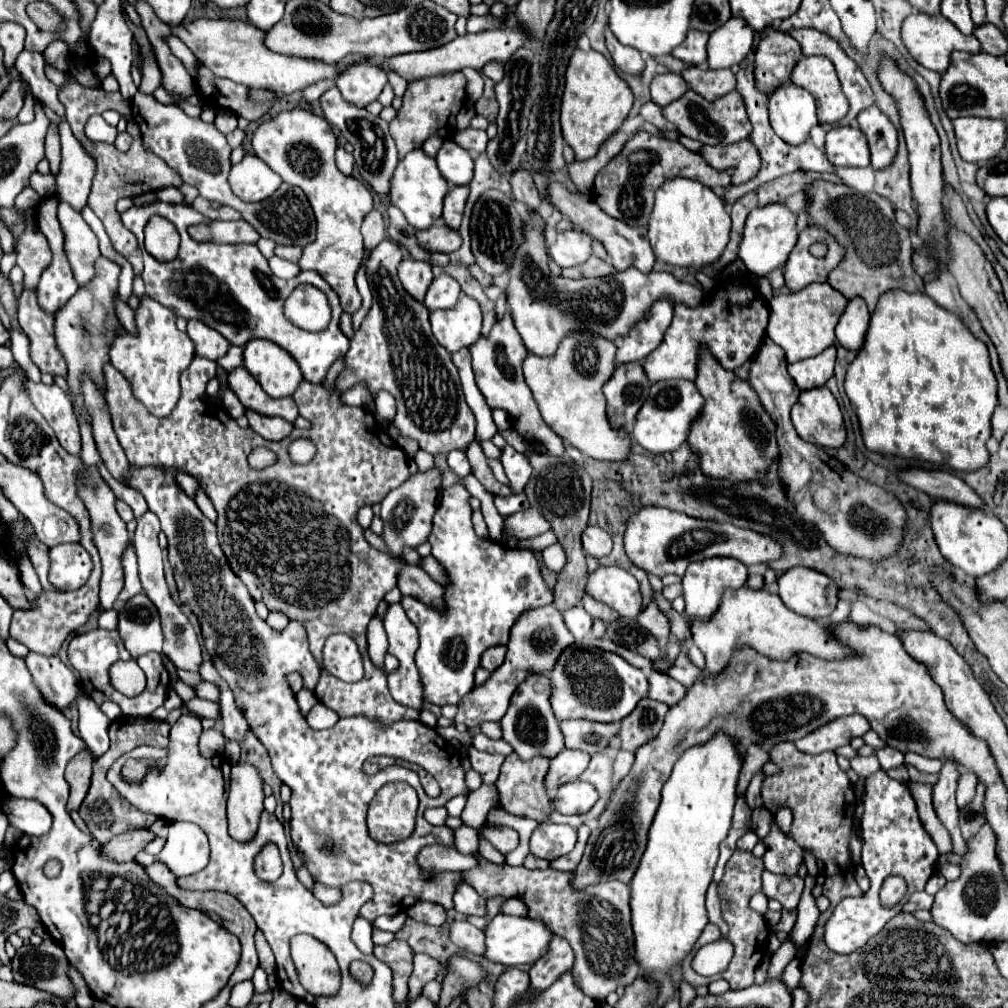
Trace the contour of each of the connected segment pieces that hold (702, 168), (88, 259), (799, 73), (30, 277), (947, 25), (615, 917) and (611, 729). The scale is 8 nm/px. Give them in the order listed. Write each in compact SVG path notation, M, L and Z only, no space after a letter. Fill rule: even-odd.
M639 132L597 174L591 194L593 194L595 202L599 204L599 208L603 208L603 212L607 212L609 216L613 216L617 220L623 220L631 226L645 226L649 216L651 216L655 190L665 180L677 178L677 176L697 180L697 182L701 182L701 184L705 184L707 188L713 188L713 190L721 190L721 188L731 184L731 170L719 172L719 170L711 168L697 152L687 150L677 140L655 138L647 132Z
M59 202L57 218L65 234L65 254L71 262L73 276L79 286L87 286L95 276L95 260L101 256L97 236L87 226L83 216L65 202Z
M825 56L801 58L791 72L791 82L813 94L821 124L833 124L847 114L847 98L841 92L831 60Z
M27 226L17 244L17 266L25 272L25 288L35 288L43 270L51 264L51 248L37 226Z
M917 14L917 16L909 16L903 22L903 42L909 50L909 54L923 64L929 70L935 70L939 74L943 74L949 68L949 60L951 60L951 52L953 50L961 50L961 52L969 52L969 54L977 54L979 48L979 40L975 36L965 36L961 34L947 18L943 18L941 14L937 16L927 16L927 14Z
M475 854L475 858L479 860L479 866L463 870L463 880L485 900L495 896L523 900L531 918L545 920L557 936L563 936L575 952L573 978L585 996L605 1002L607 994L629 986L641 974L639 962L635 960L629 908L631 896L627 884L609 880L605 884L585 888L583 892L575 892L571 888L571 872L559 872L553 868L529 870L525 866L499 866L479 854ZM595 908L601 908L601 912Z
M563 720L561 732L565 736L567 748L585 750L589 754L599 752L599 748L605 748L609 740L617 734L615 724L601 724L601 722L589 722L589 720Z

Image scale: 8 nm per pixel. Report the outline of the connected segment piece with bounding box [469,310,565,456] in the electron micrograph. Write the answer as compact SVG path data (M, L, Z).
M507 310L503 314L503 318L491 328L491 332L487 336L481 336L469 348L469 352L471 352L471 358L473 358L475 382L477 382L479 390L483 392L489 408L503 408L511 416L513 430L517 430L527 442L539 442L547 448L547 452L551 456L563 456L565 454L563 440L543 422L543 418L537 410L537 404L533 400L533 394L531 394L529 386L525 384L521 364L527 358L527 350L523 348L523 340L513 326L511 312Z

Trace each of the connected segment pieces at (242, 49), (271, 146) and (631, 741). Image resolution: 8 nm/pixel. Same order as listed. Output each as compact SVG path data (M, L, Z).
M197 18L189 24L171 26L171 34L181 38L189 50L201 60L215 76L229 78L237 84L245 84L249 88L265 88L279 94L293 94L297 90L307 88L313 82L335 78L341 70L333 64L319 64L317 60L299 60L293 56L279 56L271 52L263 44L263 30L251 26L243 20L211 20L211 18Z
M299 108L279 112L253 134L255 154L269 164L283 182L299 186L307 194L317 218L317 240L303 248L299 268L315 270L337 292L343 312L355 312L361 308L361 294L355 286L355 276L363 260L363 236L359 228L365 214L373 210L373 196L365 184L337 170L335 148L337 138L327 120Z
M643 698L637 704L637 708L621 720L621 730L619 730L621 750L635 752L647 740L655 738L663 726L663 718L667 710L669 708L665 704Z

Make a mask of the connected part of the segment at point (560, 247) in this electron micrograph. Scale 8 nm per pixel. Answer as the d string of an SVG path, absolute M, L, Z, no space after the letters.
M567 230L557 234L549 252L551 252L551 258L561 268L571 268L571 266L583 264L593 254L591 244L593 244L593 238L587 236L585 232Z

